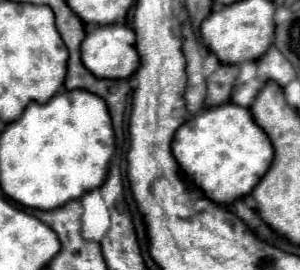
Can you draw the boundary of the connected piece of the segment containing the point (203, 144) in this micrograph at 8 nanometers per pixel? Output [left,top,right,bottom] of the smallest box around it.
[172,103,274,205]

